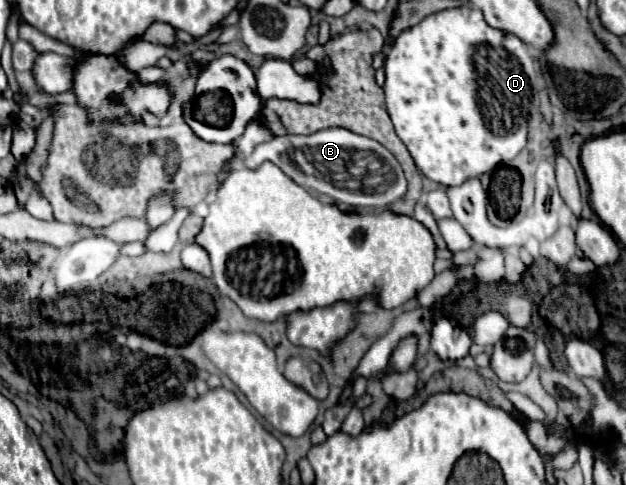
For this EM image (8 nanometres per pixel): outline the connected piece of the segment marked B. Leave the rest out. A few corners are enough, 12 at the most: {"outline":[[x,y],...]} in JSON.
{"outline":[[347,128],[277,136],[245,166],[355,208],[405,198],[397,158]]}

